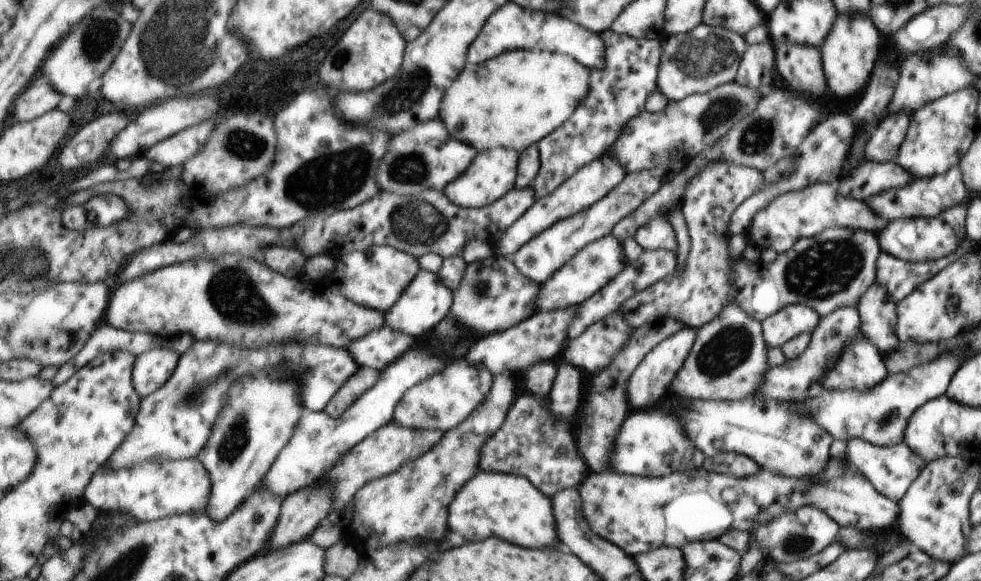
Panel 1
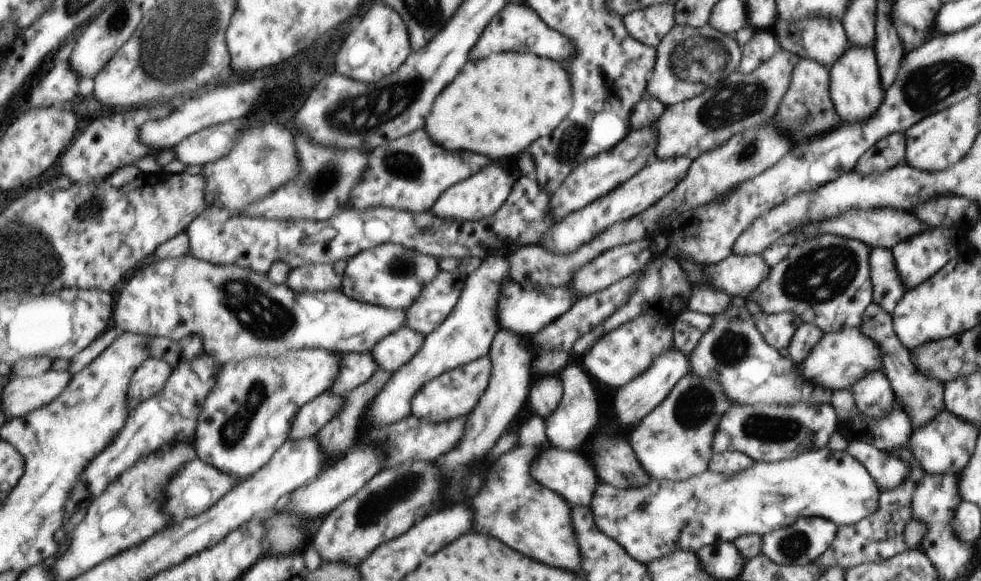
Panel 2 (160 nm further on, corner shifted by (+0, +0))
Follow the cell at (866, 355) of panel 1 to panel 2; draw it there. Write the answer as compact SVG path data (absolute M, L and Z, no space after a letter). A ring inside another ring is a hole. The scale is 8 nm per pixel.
M881 372L867 374L851 390L853 390L853 400L857 404L857 410L873 420L889 414L893 400L896 400L889 382L885 380L885 376Z

